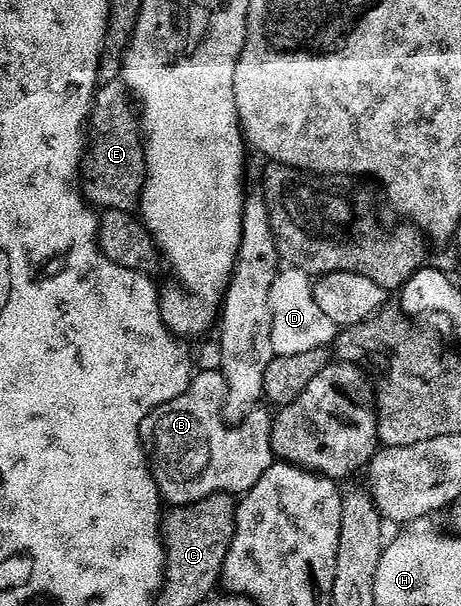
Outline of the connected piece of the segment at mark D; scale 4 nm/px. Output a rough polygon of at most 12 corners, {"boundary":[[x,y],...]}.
{"boundary":[[308,272],[271,282],[278,356],[332,345],[339,325],[315,302]]}

